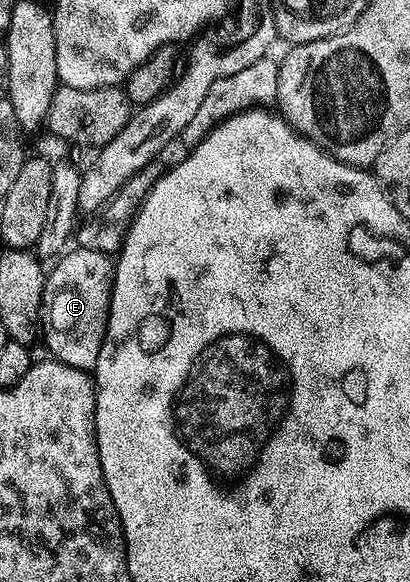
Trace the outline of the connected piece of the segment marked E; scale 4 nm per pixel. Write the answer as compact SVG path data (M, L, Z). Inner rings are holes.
M80 248L70 249L52 263L43 288L39 319L39 334L42 339L45 337L50 359L86 372L96 371L107 332L114 269L110 255Z

